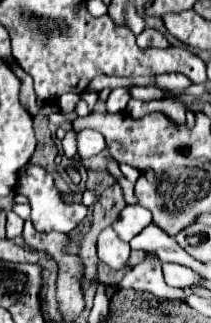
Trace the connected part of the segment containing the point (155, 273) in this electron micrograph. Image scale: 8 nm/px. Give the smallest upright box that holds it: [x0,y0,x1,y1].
[119,253,185,301]

